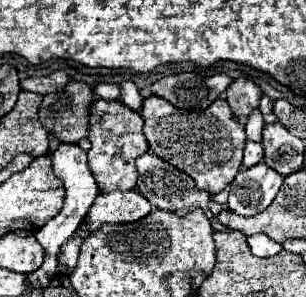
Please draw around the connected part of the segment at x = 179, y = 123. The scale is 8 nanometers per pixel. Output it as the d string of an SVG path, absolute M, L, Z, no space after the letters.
M150 96L142 104L142 118L150 150L158 152L162 160L174 164L178 170L184 170L194 178L198 188L218 194L224 186L232 184L242 166L246 136L244 126L234 118L224 98L214 100L206 110L178 110L168 100Z

